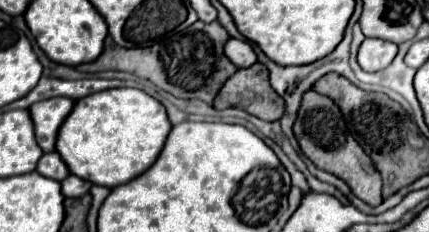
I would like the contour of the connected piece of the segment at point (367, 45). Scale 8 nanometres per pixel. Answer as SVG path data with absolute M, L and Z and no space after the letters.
M365 38L359 48L357 60L365 72L379 72L387 68L395 56L397 56L397 44L387 42L387 40Z

